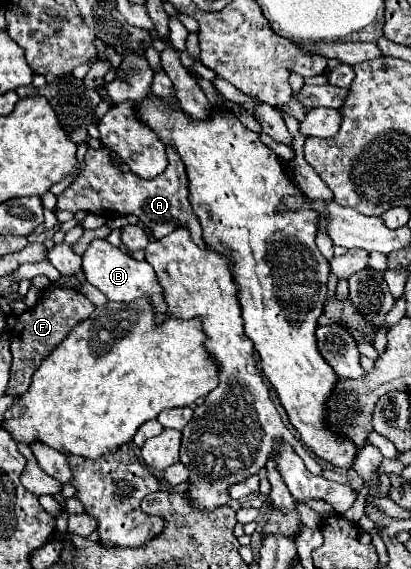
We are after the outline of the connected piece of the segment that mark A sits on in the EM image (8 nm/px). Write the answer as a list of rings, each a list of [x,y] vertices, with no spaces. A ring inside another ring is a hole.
[[[88,147],[84,155],[84,171],[58,195],[58,209],[76,213],[76,211],[86,211],[86,213],[96,213],[106,219],[112,215],[136,215],[146,227],[154,231],[156,239],[162,239],[164,235],[172,233],[178,227],[188,227],[194,243],[204,247],[202,239],[202,227],[198,223],[198,217],[194,215],[190,201],[188,201],[188,177],[182,159],[176,155],[172,147],[166,149],[168,153],[168,167],[162,175],[146,181],[140,179],[134,173],[124,173],[118,167],[114,167],[110,149],[100,147],[92,149]]]

